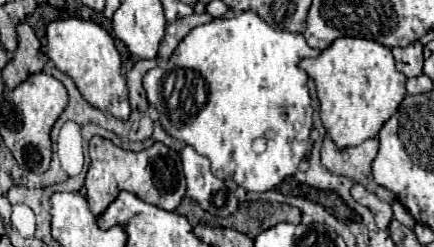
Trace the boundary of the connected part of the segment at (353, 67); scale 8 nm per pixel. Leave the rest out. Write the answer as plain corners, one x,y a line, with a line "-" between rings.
339,37
319,57
303,59
301,67
317,85
319,115
337,147
357,147
377,137
407,95
407,77
395,69
391,49
371,39

